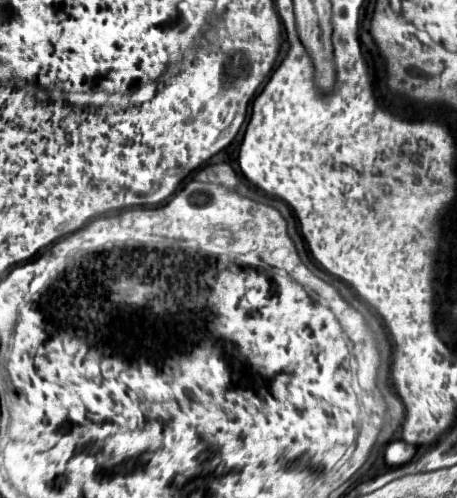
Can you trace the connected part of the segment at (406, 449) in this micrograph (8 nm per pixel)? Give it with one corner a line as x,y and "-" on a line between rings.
392,441
388,447
386,447
386,453
384,453
384,459
390,467
402,467
406,463
412,461
412,457
416,455
416,447
414,445
408,445
404,441

